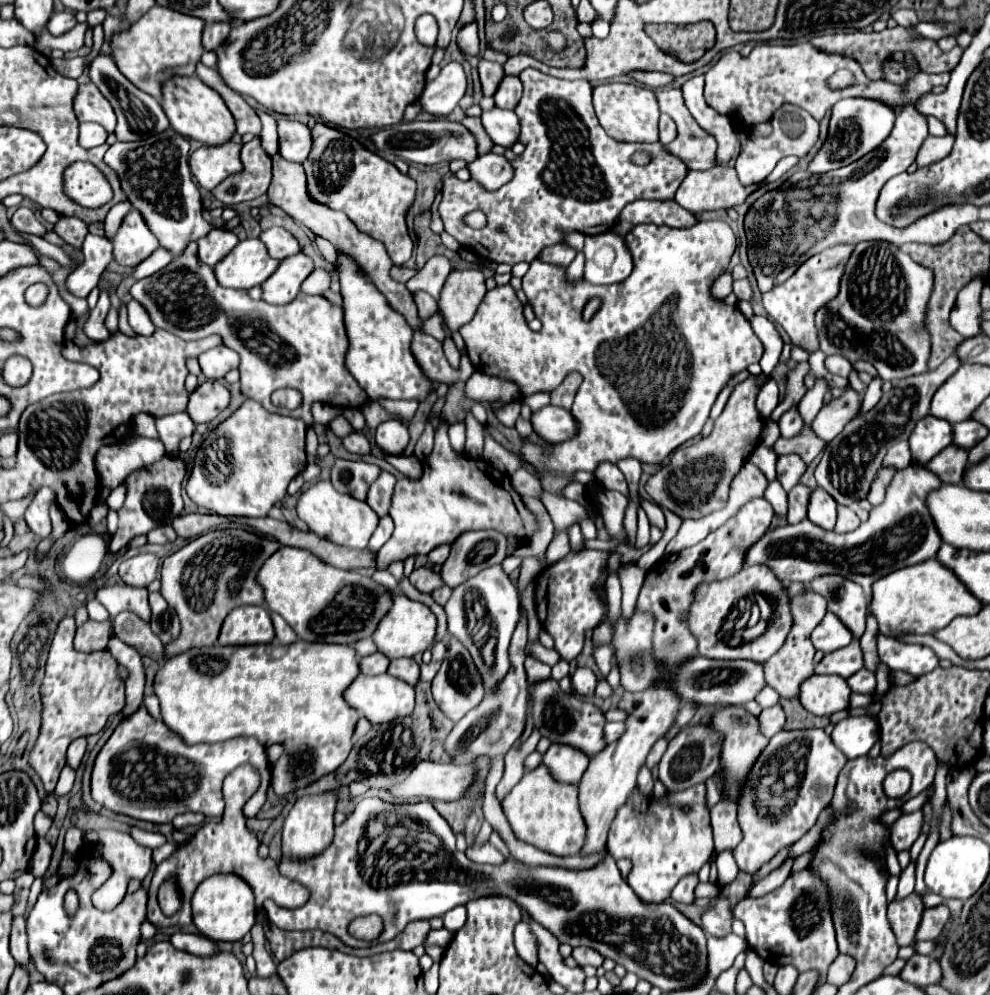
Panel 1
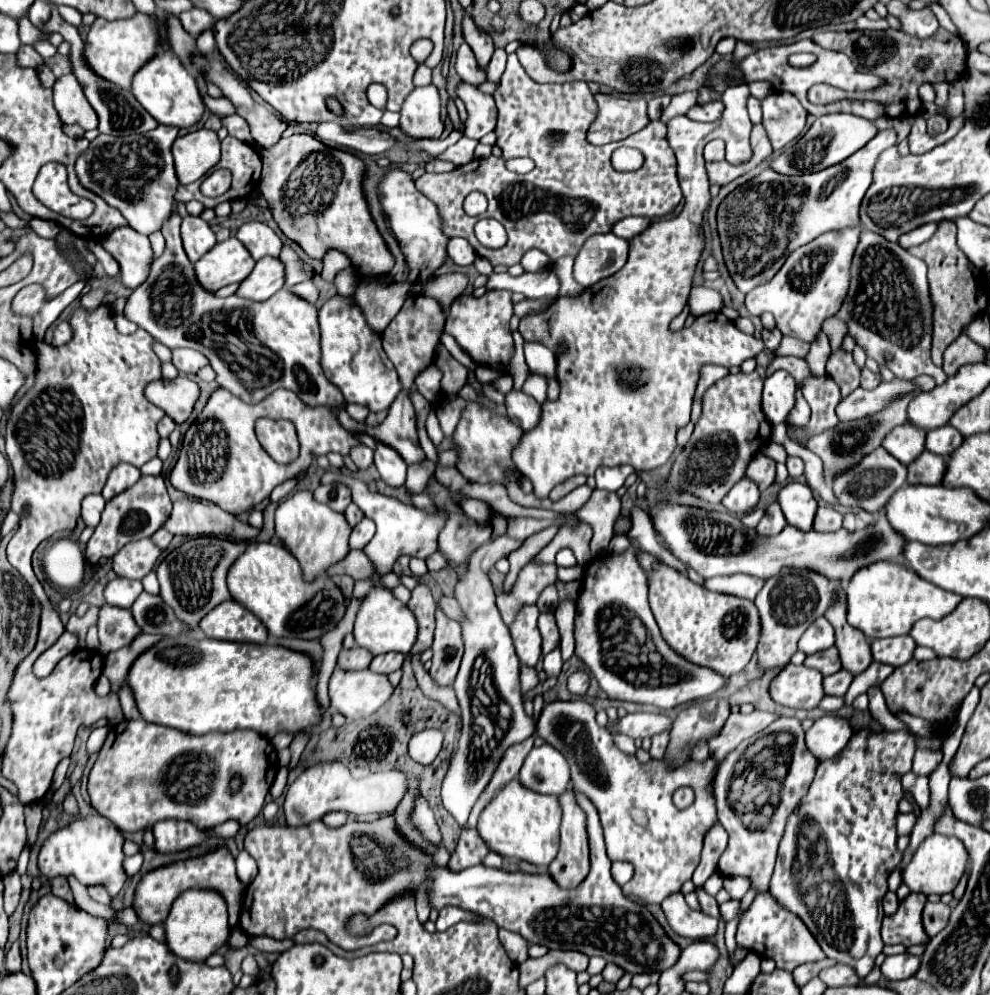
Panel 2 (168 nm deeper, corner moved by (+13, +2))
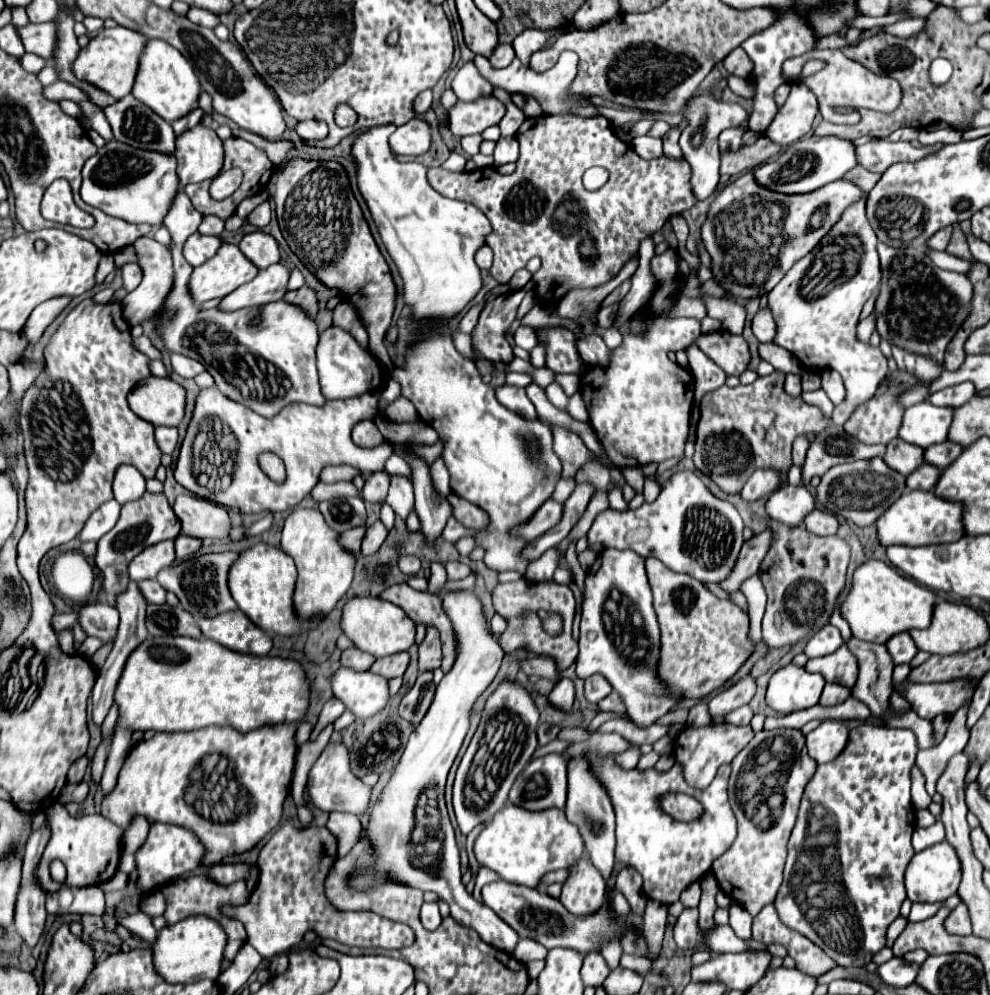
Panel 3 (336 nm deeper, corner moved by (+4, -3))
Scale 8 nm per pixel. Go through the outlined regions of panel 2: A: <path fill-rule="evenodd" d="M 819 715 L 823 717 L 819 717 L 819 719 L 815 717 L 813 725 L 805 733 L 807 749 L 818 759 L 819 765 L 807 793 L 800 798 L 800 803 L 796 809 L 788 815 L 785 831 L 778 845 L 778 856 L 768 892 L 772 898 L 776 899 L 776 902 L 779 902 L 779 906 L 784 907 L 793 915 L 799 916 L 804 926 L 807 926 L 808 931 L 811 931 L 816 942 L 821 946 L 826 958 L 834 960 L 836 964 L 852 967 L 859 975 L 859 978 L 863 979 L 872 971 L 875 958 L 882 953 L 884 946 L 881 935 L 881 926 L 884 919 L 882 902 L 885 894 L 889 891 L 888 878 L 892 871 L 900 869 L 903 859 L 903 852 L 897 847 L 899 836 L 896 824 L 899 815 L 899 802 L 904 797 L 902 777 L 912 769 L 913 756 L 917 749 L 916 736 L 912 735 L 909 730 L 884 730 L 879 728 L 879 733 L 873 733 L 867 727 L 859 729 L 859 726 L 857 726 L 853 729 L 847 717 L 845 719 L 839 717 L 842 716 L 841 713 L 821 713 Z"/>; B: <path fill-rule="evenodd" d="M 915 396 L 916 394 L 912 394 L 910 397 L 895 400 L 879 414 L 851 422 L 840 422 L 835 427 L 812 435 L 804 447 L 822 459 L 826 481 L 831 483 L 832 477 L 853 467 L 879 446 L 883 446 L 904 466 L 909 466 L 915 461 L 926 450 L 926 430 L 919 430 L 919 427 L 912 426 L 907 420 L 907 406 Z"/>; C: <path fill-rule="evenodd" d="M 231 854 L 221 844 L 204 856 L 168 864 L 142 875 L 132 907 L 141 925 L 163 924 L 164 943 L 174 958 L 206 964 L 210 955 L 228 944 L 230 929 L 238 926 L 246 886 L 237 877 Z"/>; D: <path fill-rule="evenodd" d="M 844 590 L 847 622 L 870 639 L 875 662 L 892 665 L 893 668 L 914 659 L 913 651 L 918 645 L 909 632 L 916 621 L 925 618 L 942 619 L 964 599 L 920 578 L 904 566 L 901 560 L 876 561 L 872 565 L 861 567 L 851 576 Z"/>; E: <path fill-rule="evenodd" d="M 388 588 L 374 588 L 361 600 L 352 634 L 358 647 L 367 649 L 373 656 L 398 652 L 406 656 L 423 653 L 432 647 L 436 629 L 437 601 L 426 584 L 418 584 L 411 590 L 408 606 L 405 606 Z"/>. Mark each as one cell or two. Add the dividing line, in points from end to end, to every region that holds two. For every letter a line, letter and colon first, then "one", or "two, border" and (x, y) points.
A: two, border (854, 729), (843, 748), (832, 758), (823, 759), (819, 762)
B: two, border (907, 422), (905, 421), (895, 426), (882, 439), (882, 445)
C: two, border (161, 923), (172, 903), (185, 890), (201, 888), (213, 890), (223, 899), (230, 928)
D: two, border (908, 634), (880, 637), (871, 641)
E: two, border (408, 606), (417, 627), (410, 653)

